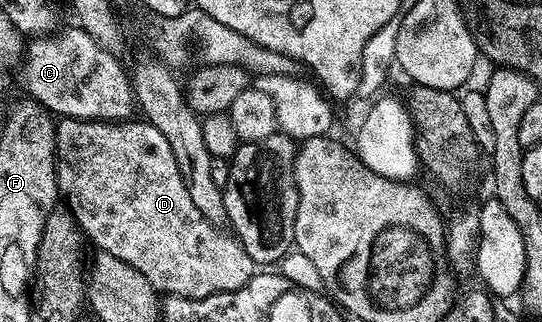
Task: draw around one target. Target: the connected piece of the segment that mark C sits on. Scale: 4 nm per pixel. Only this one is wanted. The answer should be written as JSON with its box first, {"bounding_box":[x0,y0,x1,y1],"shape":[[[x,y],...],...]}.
{"bounding_box":[23,28,135,124],"shape":[[[80,28],[63,30],[54,36],[34,37],[28,43],[27,55],[23,60],[25,90],[29,93],[26,95],[37,105],[45,107],[50,115],[61,118],[83,118],[112,124],[121,124],[132,119],[133,110],[135,114],[135,99],[130,71],[121,67],[121,62],[112,54],[112,49],[96,42],[87,31]]]}

